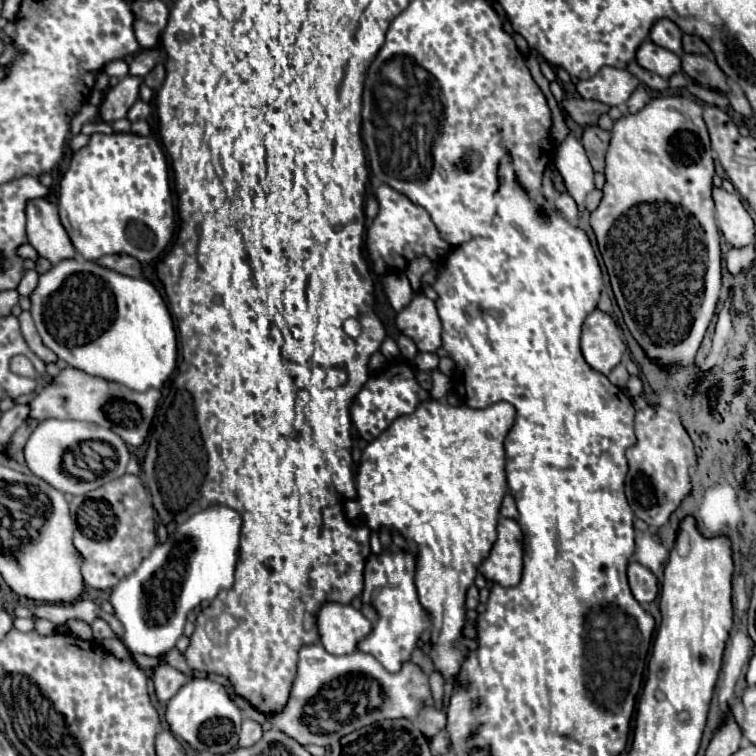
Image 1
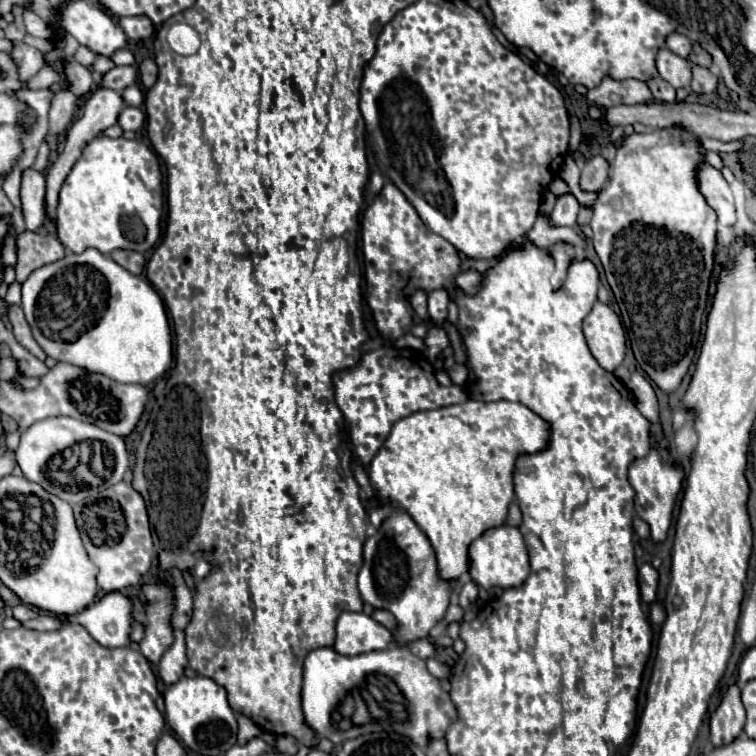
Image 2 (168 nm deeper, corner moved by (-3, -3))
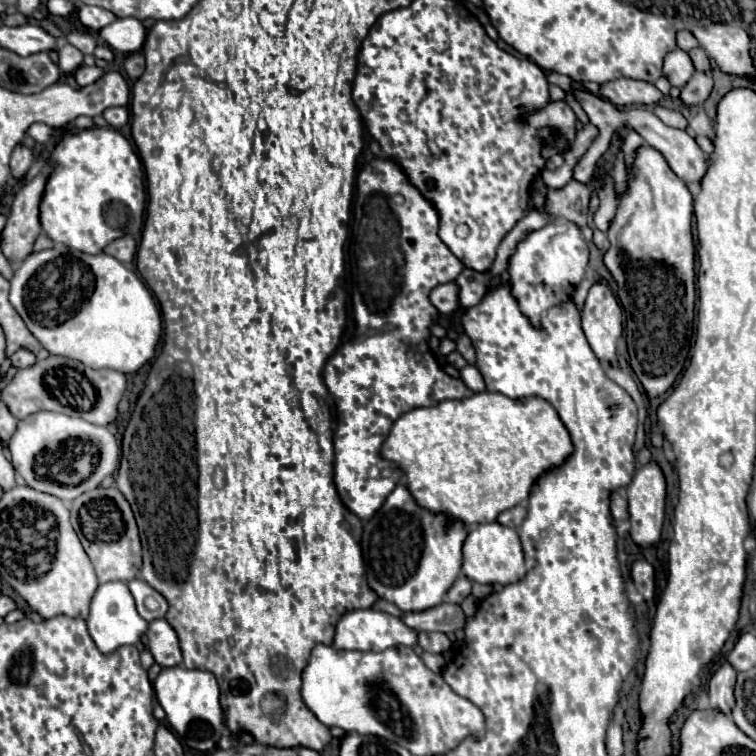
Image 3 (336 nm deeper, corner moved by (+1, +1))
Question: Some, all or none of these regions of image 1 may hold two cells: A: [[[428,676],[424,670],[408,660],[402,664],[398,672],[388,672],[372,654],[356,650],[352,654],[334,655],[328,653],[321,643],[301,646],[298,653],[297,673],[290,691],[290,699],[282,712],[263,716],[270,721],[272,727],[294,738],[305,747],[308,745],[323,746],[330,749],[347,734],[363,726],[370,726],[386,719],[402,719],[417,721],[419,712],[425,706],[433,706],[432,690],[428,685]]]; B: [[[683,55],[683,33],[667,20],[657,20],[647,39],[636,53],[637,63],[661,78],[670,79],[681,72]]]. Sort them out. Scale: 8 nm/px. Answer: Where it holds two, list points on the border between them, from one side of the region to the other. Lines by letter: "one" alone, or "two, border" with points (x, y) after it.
A: one
B: two, border (648, 39), (665, 47), (681, 56)

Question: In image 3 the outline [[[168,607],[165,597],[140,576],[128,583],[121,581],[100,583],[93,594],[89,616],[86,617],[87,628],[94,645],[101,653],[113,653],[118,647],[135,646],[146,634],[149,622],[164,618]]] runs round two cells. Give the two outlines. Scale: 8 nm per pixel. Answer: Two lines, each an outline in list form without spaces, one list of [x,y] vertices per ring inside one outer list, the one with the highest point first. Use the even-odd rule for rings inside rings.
[[[140,576],[132,581],[128,581],[128,587],[133,594],[137,612],[145,621],[150,622],[155,619],[164,618],[167,613],[167,600],[155,591],[151,585],[146,583]]]
[[[121,581],[100,583],[95,590],[95,594],[93,594],[86,622],[94,645],[104,654],[113,653],[118,647],[125,645],[135,646],[146,634],[149,627],[149,622],[145,621],[137,612],[135,600],[128,583]]]

